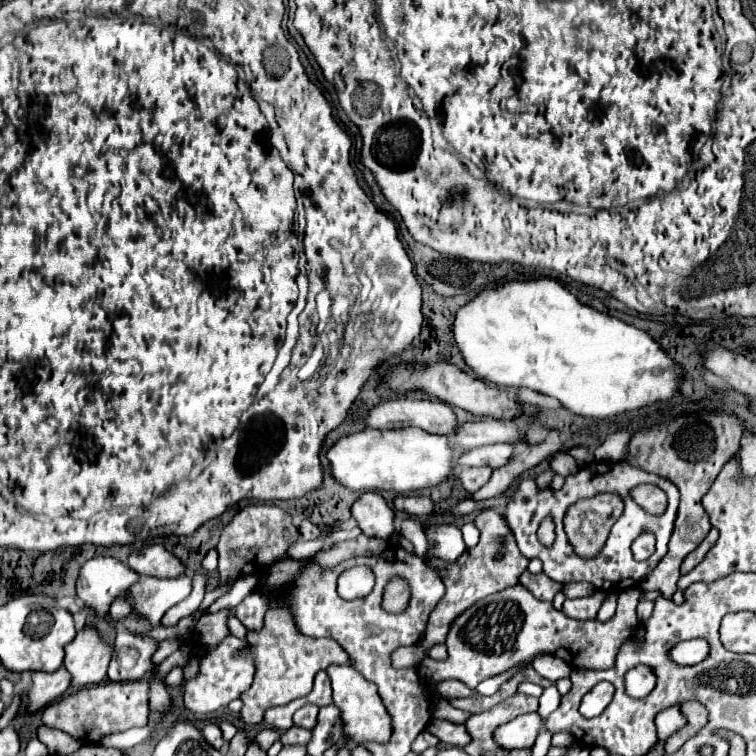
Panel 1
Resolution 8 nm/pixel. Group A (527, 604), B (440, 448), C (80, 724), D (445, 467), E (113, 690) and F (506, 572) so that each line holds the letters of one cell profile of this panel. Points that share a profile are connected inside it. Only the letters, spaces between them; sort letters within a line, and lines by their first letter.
A
B D
C E
F

